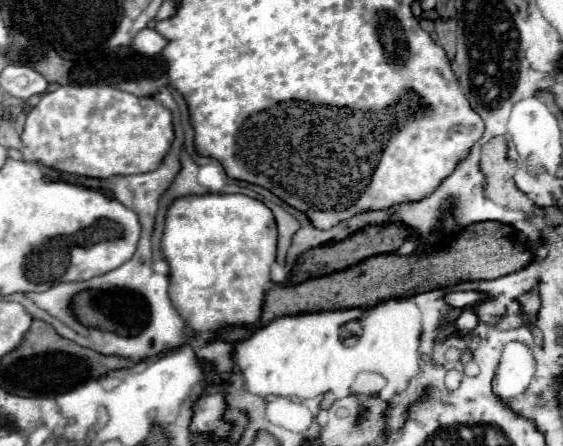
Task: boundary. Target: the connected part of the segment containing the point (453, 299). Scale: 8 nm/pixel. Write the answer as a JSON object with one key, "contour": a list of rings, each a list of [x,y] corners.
{"contour":[[[449,292],[445,298],[455,308],[467,308],[467,306],[473,306],[473,304],[485,300],[485,294],[481,294],[481,292]]]}

